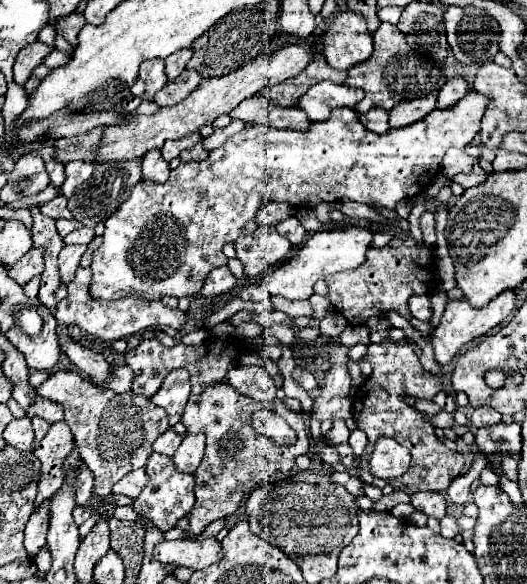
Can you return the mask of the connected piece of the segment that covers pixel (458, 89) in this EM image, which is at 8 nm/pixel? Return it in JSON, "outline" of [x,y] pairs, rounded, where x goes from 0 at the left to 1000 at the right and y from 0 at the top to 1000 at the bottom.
{"outline":[[[858,134],[850,137],[835,158],[831,158],[831,171],[827,171],[827,185],[850,185],[850,182],[861,182],[865,175],[873,175],[873,168],[880,168],[880,161],[888,158],[888,147],[877,134]]]}

